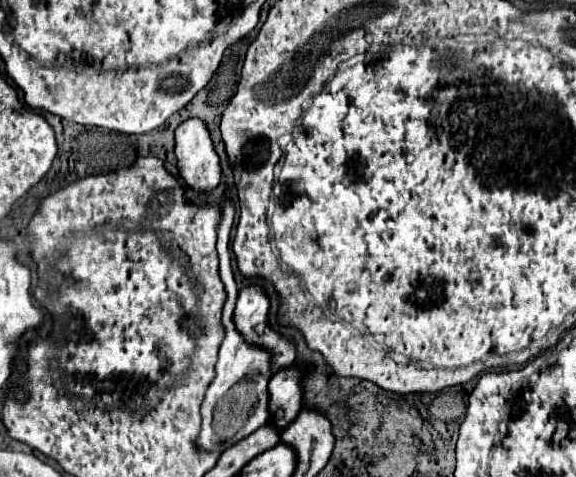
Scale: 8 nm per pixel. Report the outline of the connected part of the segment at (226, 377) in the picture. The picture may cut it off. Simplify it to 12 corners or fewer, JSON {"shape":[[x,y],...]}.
{"shape":[[234,203],[216,247],[228,293],[198,445],[228,449],[270,419],[272,353],[234,325]]}

